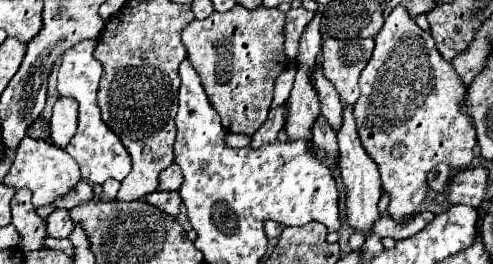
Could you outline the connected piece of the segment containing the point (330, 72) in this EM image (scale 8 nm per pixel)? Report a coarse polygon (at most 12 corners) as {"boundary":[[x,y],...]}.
{"boundary":[[326,38],[324,76],[342,102],[360,96],[358,76],[374,40]]}

